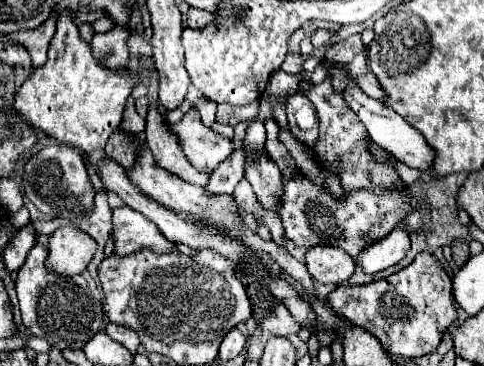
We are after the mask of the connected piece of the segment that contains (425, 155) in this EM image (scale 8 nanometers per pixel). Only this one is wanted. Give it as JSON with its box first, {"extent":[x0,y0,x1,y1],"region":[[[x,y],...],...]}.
{"extent":[330,67,434,171],"region":[[[330,67],[330,77],[332,77],[332,85],[344,93],[344,99],[348,101],[350,109],[360,117],[362,123],[366,123],[368,133],[370,133],[370,139],[372,139],[374,143],[378,143],[382,149],[390,151],[398,161],[402,161],[404,165],[408,165],[408,167],[412,167],[412,169],[426,171],[426,169],[432,167],[432,163],[434,163],[434,151],[432,151],[432,147],[428,147],[428,143],[426,143],[426,139],[420,135],[420,131],[416,131],[416,129],[414,129],[408,121],[404,121],[396,111],[390,111],[388,105],[384,105],[384,103],[380,103],[380,101],[376,101],[376,99],[364,95],[364,91],[360,91],[360,87],[358,87],[352,79],[348,79],[346,71],[342,71],[342,69],[332,69],[332,67]]]}

